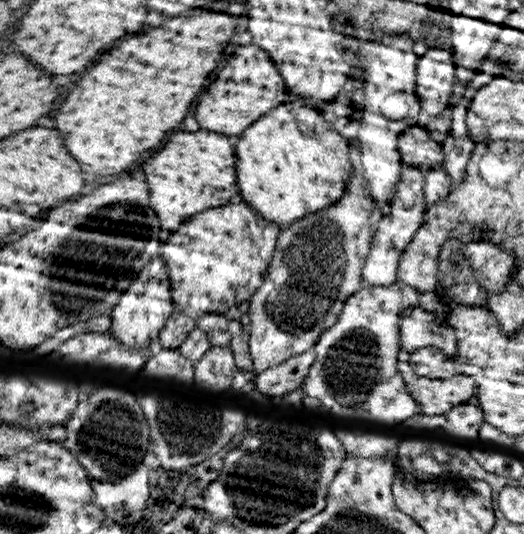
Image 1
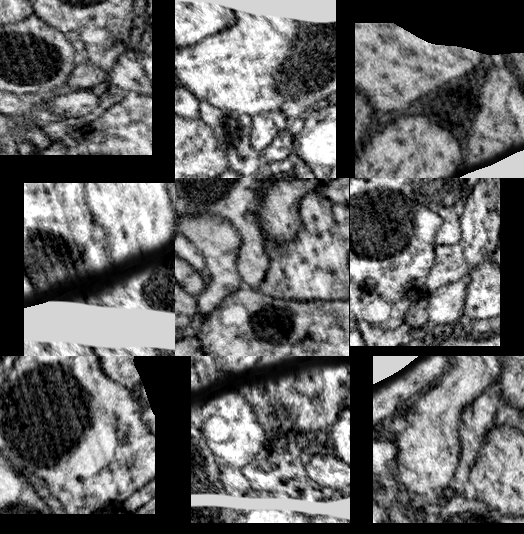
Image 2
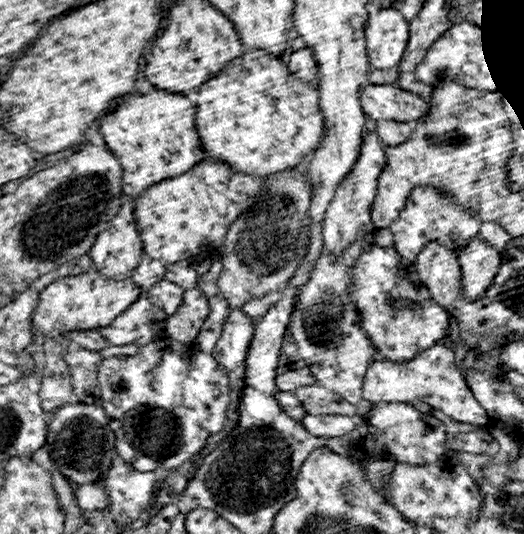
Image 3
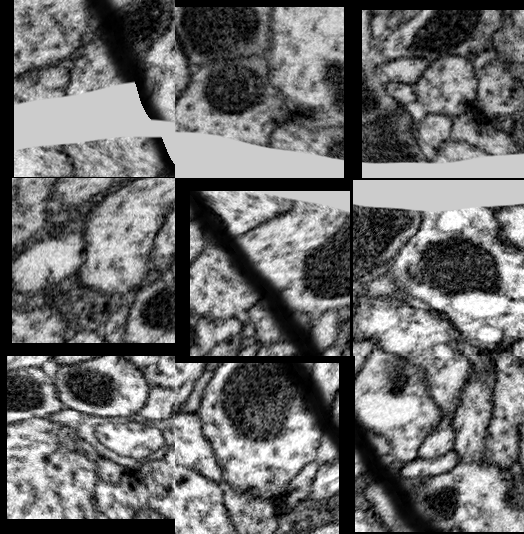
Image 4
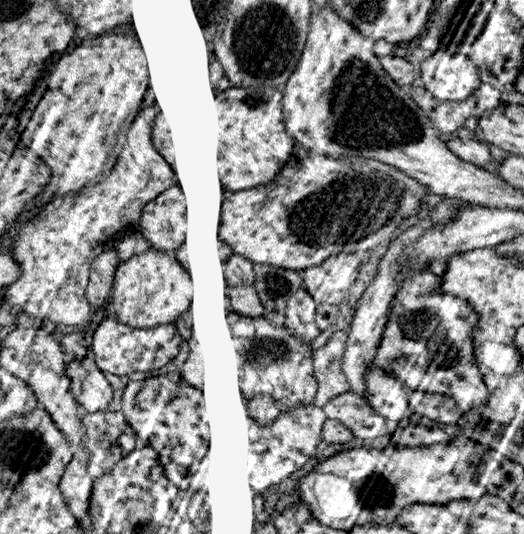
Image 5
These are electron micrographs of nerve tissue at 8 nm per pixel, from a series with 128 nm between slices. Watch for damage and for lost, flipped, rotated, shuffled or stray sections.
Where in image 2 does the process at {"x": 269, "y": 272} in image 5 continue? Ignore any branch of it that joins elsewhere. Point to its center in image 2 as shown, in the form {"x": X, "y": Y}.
{"x": 234, "y": 130}

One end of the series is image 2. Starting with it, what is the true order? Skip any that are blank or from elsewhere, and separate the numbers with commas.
2, 4, 5, 3, 1

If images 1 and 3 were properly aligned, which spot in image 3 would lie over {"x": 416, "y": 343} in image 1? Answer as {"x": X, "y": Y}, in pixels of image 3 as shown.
{"x": 383, "y": 281}

